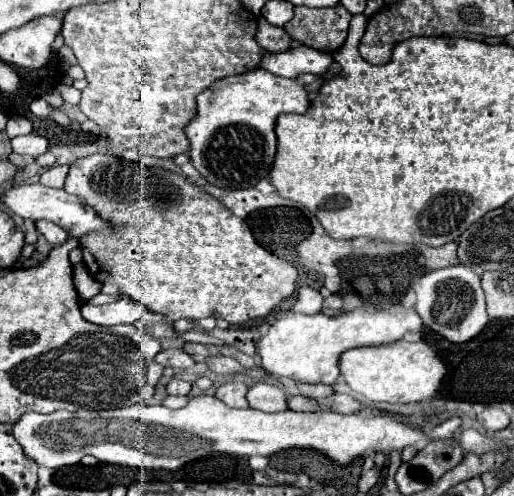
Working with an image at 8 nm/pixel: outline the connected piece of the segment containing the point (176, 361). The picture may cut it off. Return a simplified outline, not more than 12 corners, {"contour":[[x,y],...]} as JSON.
{"contour":[[182,349],[158,353],[162,367],[188,369],[190,355]]}

